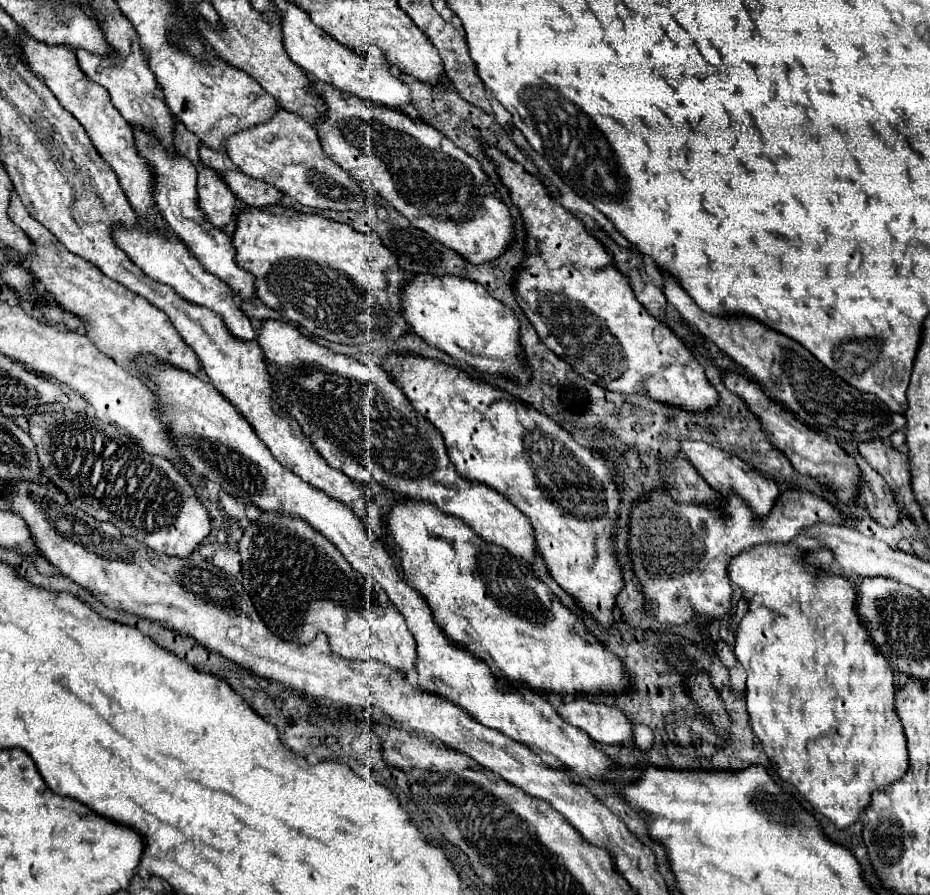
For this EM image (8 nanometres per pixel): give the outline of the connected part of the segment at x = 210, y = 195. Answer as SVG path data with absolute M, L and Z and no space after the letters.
M202 168L198 172L198 208L204 212L204 218L214 228L224 228L230 224L234 216L234 202L230 188L222 182L222 178L212 168Z

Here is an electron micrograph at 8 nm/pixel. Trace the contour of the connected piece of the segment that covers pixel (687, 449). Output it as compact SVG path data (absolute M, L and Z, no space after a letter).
M696 440L680 442L680 450L688 458L688 462L696 468L696 472L712 486L712 490L716 490L720 494L728 494L728 492L740 494L748 502L752 512L756 512L756 516L760 516L760 518L770 512L772 504L776 502L776 496L780 494L778 486L774 482L762 478L762 474L758 474L752 466L742 462L738 456L732 456L720 448L714 448L706 442L696 442Z

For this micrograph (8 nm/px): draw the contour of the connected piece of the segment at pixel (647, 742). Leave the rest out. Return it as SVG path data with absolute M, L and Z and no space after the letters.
M634 724L634 728L632 728L632 740L634 740L634 744L636 744L640 750L648 752L648 750L652 748L654 736L652 736L652 730L650 730L646 724Z

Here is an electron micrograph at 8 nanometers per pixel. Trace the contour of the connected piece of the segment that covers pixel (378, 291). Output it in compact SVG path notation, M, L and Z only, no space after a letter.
M272 204L272 208L240 210L236 216L232 244L236 248L236 264L256 278L256 296L286 320L300 324L314 336L358 346L378 338L396 340L408 332L408 324L400 316L400 292L408 276L400 270L398 260L394 260L394 254L384 248L378 236L356 232L352 226L318 214L304 214Z

